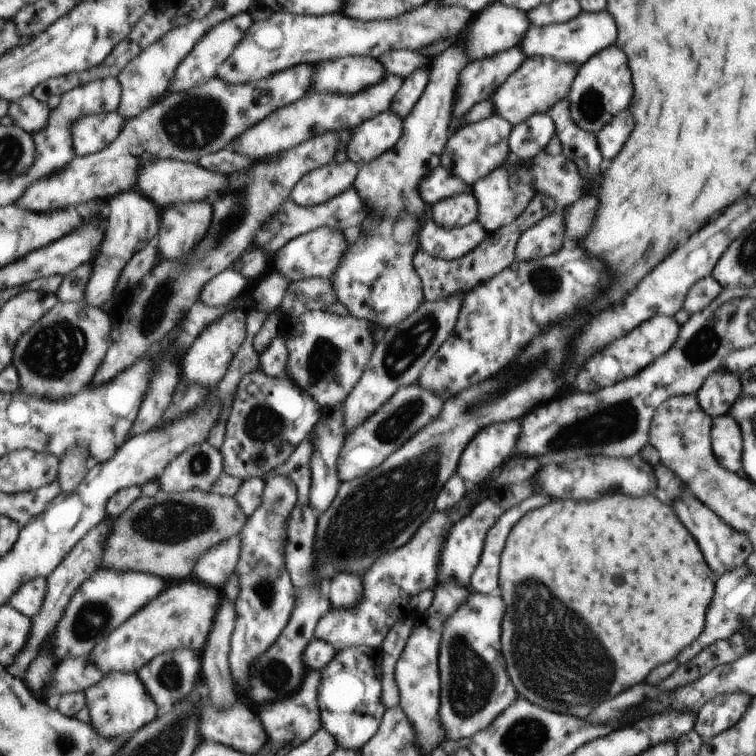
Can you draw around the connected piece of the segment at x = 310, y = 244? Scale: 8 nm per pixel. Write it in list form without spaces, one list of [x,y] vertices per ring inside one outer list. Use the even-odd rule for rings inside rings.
[[[318,227],[299,237],[292,238],[270,260],[270,269],[274,269],[277,274],[281,274],[285,280],[289,281],[311,277],[328,279],[339,268],[341,260],[345,256],[345,250],[349,250],[349,244],[339,228]]]

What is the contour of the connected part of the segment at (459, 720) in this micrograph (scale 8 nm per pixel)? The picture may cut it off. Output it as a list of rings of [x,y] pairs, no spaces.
[[[470,589],[456,611],[445,619],[443,640],[439,646],[440,715],[443,738],[461,740],[487,729],[495,718],[515,700],[515,688],[507,678],[499,648],[502,616],[506,612],[502,598]]]

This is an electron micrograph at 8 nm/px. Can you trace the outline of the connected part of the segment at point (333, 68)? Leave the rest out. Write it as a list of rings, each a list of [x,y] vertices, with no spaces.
[[[345,56],[314,64],[313,90],[318,93],[354,95],[380,83],[386,77],[377,59]]]

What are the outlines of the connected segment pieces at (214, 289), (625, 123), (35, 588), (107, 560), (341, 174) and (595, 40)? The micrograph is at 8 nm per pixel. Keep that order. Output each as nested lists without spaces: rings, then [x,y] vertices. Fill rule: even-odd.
[[[228,268],[205,286],[200,296],[201,302],[205,306],[227,306],[229,302],[233,302],[233,298],[241,294],[245,284],[247,280],[243,278],[240,271]]]
[[[625,110],[625,114],[619,114],[617,118],[613,118],[609,124],[606,124],[601,130],[596,132],[596,142],[601,142],[601,154],[605,154],[605,158],[613,158],[621,144],[627,140],[629,132],[633,128],[633,120],[631,114]]]
[[[37,577],[27,582],[10,598],[9,602],[29,618],[36,617],[48,596],[48,578]]]
[[[160,489],[152,497],[141,496],[118,517],[113,517],[114,531],[108,540],[101,567],[118,571],[141,571],[167,580],[188,580],[194,574],[194,567],[208,550],[221,541],[239,534],[247,522],[247,516],[240,509],[234,497],[213,491],[185,491],[169,493]]]
[[[329,161],[304,174],[291,189],[290,199],[297,206],[321,204],[351,187],[358,171],[353,161]]]
[[[581,10],[579,16],[571,21],[534,27],[528,26],[523,38],[519,42],[519,50],[525,57],[549,57],[556,61],[576,62],[580,66],[588,60],[592,54],[615,44],[615,22],[607,10],[590,13]]]

